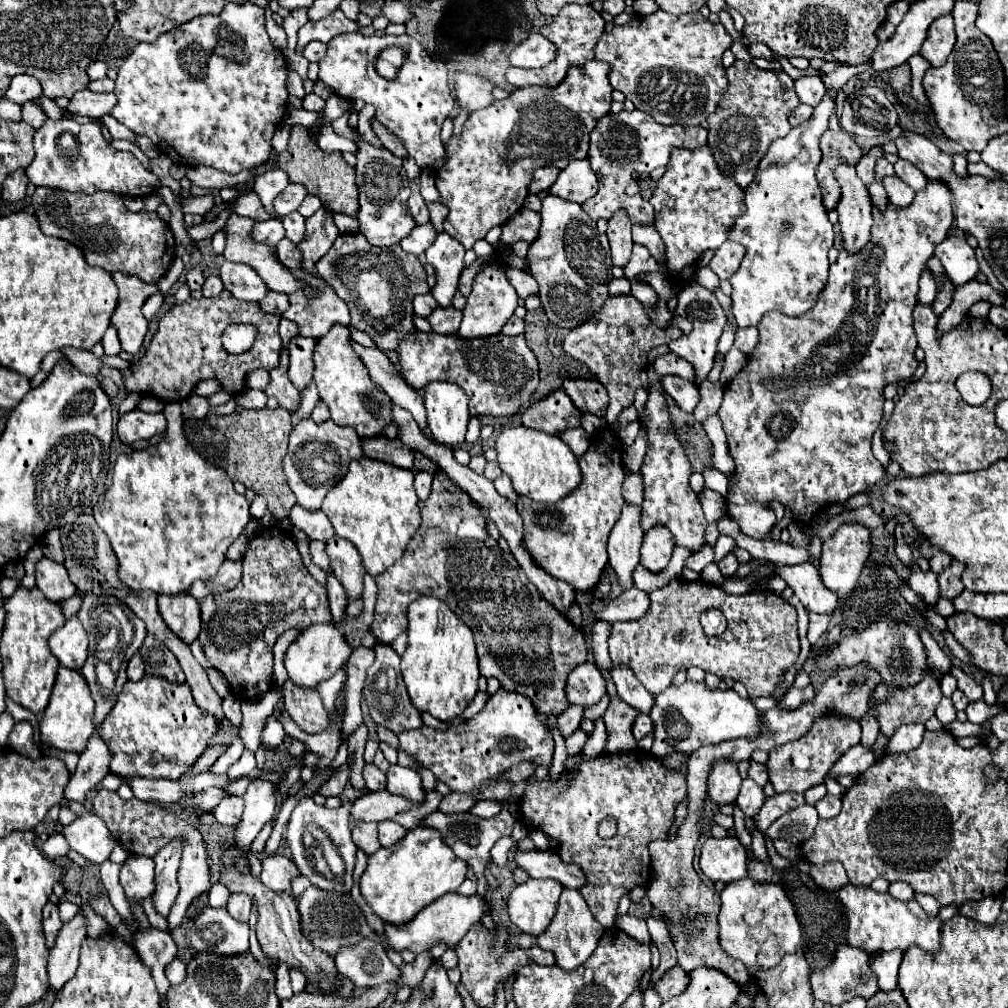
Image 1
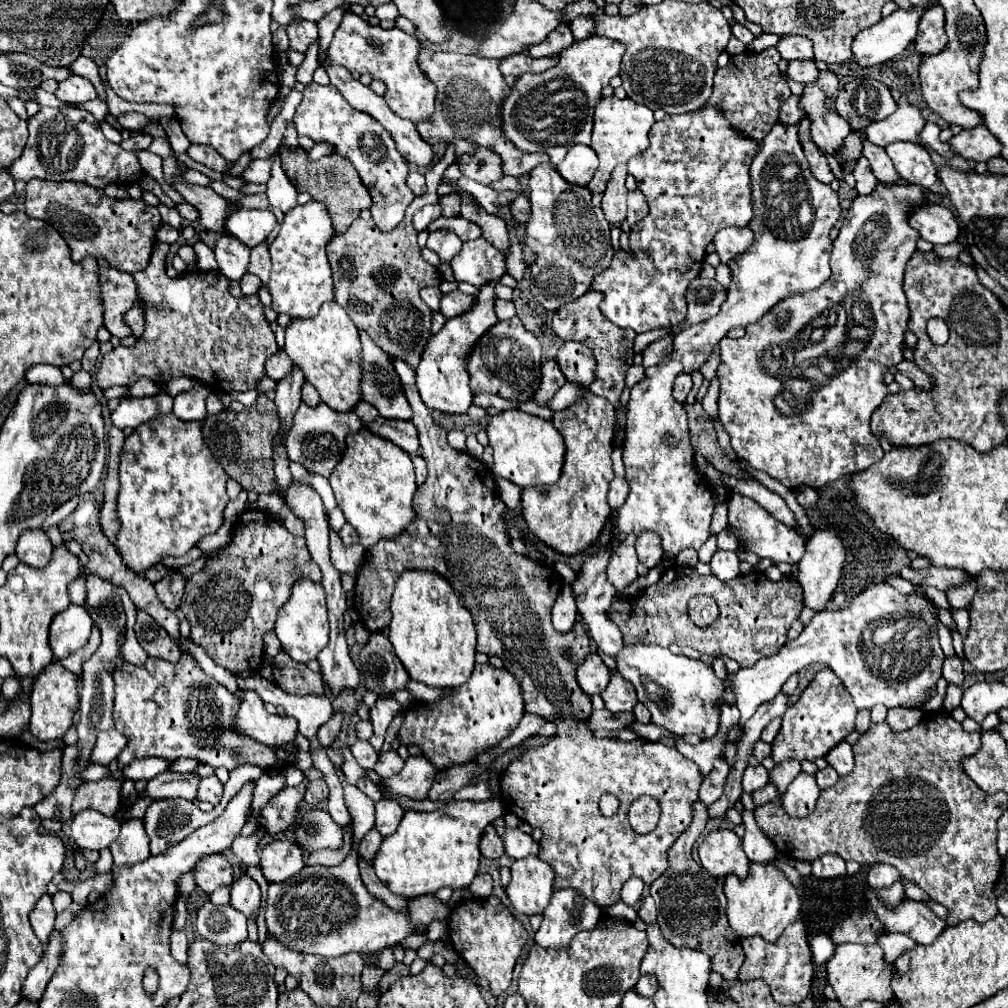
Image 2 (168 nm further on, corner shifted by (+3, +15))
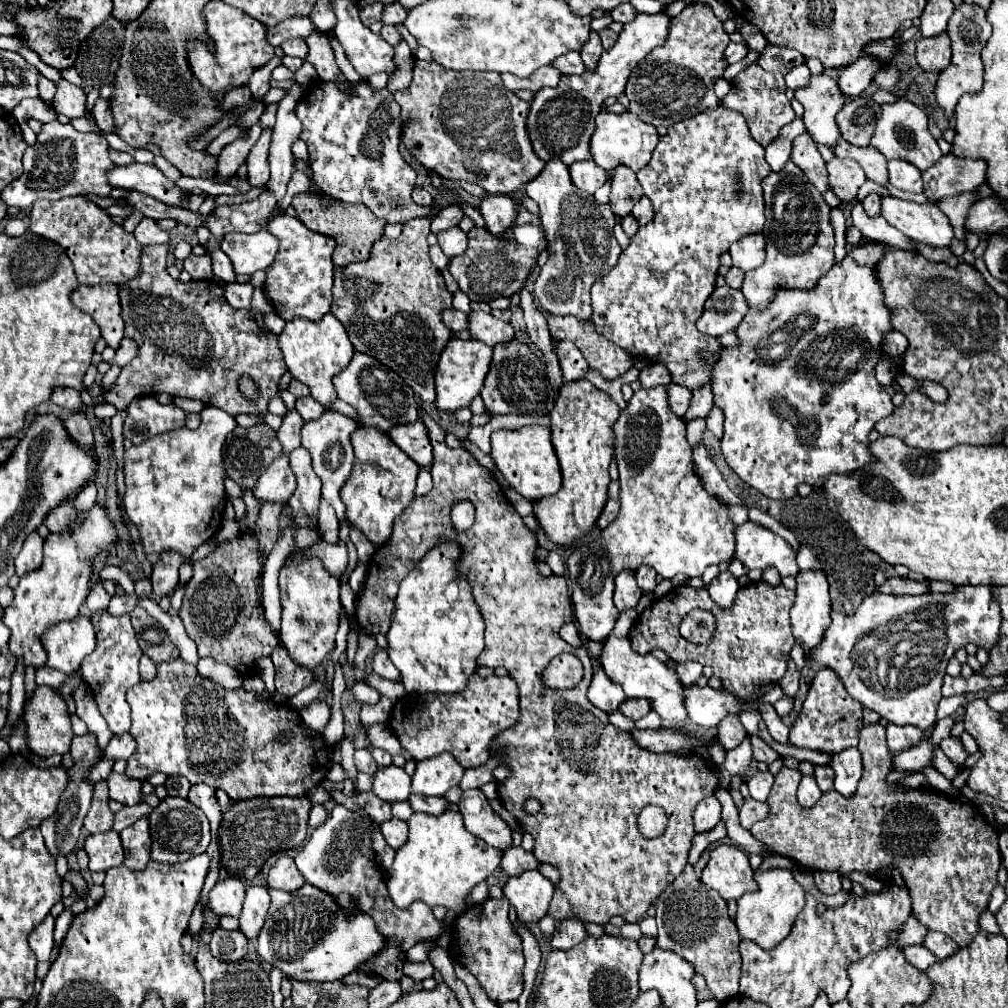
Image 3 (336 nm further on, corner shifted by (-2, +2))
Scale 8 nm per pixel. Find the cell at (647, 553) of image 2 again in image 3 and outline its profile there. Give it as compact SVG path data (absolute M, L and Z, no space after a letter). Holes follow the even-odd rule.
M641 565L639 569L637 569L637 573L635 573L635 577L637 577L637 585L645 591L645 593L653 593L653 589L655 589L655 577L657 577L657 571L655 569L649 569L649 565Z

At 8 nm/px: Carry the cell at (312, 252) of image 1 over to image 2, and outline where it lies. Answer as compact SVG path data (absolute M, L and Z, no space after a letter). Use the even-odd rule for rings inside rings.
M310 200L304 206L296 206L284 214L280 234L270 246L272 272L268 280L268 290L272 296L272 310L284 312L288 316L316 316L320 306L334 300L332 294L332 272L326 258L326 244L332 240L332 222L328 210Z

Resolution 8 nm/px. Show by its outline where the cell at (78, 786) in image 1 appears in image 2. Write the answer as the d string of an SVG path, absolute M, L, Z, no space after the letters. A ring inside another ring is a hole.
M114 728L106 730L106 732L98 732L98 740L96 740L96 746L92 750L92 762L96 762L96 764L110 764L124 750L126 742L128 742L126 736L122 736Z

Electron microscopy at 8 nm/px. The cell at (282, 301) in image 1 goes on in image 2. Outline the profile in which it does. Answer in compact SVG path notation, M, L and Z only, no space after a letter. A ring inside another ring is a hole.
M244 274L244 278L240 278L240 288L242 294L256 294L260 288L260 278L256 278L254 274Z

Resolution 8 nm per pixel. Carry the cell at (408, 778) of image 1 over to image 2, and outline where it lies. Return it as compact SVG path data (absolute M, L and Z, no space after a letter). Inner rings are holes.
M388 750L388 752L382 752L382 754L380 754L374 770L376 770L382 778L390 778L390 776L398 774L398 772L402 770L402 766L404 766L404 760L398 756L398 752Z

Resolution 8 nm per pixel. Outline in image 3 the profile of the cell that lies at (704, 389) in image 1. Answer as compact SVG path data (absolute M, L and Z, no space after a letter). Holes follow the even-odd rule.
M651 363L647 365L641 375L639 375L639 381L645 389L651 389L655 385L669 385L669 371L665 369L665 365L657 365L657 363Z

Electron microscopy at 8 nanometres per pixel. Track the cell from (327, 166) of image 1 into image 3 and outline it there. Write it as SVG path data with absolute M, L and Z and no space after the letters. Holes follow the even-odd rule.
M307 191L307 193L297 193L291 201L291 207L297 211L297 217L313 231L325 233L337 241L335 253L333 253L333 265L335 267L345 267L355 261L365 261L369 257L371 245L381 239L385 221L377 219L365 205L345 205L343 201L335 201L333 205L323 203L325 197L317 191Z

